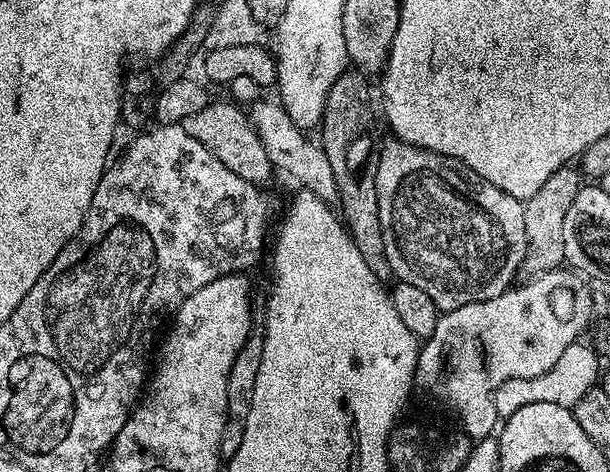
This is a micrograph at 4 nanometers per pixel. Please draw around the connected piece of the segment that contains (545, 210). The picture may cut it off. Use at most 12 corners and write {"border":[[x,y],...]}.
{"border":[[579,169],[556,170],[524,201],[533,278],[563,267],[564,214],[584,187]]}

